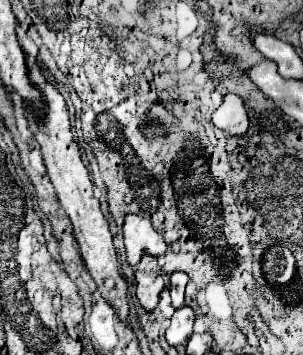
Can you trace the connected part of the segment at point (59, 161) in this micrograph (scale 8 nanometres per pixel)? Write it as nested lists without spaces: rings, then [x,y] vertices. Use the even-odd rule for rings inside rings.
[[[27,58],[27,66],[29,66],[31,80],[41,88],[41,94],[45,96],[45,102],[47,102],[45,124],[39,124],[35,114],[31,114],[31,110],[27,110],[29,128],[35,134],[37,142],[41,144],[47,174],[49,174],[49,178],[53,182],[53,186],[55,186],[55,192],[57,192],[57,198],[61,202],[61,208],[65,210],[65,214],[69,216],[69,220],[73,224],[73,234],[75,234],[75,240],[79,242],[83,262],[85,262],[91,278],[95,280],[97,290],[101,292],[101,296],[115,308],[119,320],[127,324],[127,316],[129,316],[127,282],[121,276],[121,262],[119,262],[119,256],[117,256],[117,252],[113,248],[113,236],[109,232],[109,224],[107,224],[103,212],[99,210],[99,200],[97,200],[97,194],[95,194],[95,186],[93,186],[93,182],[89,178],[89,172],[85,168],[83,160],[81,160],[79,146],[73,140],[65,98],[51,84],[47,84],[47,80],[43,78],[43,74],[41,74],[41,70],[35,64],[33,58]]]

